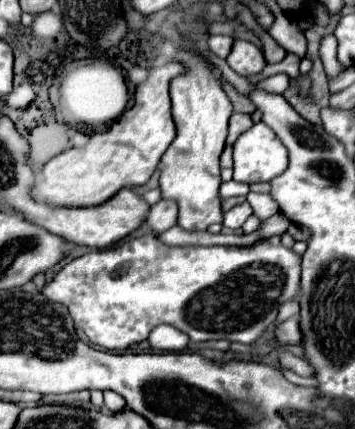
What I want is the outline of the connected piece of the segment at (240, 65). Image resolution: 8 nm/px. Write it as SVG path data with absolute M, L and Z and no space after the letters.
M234 40L232 52L228 54L226 62L240 76L258 74L266 66L262 50L256 44L248 42L248 40Z

